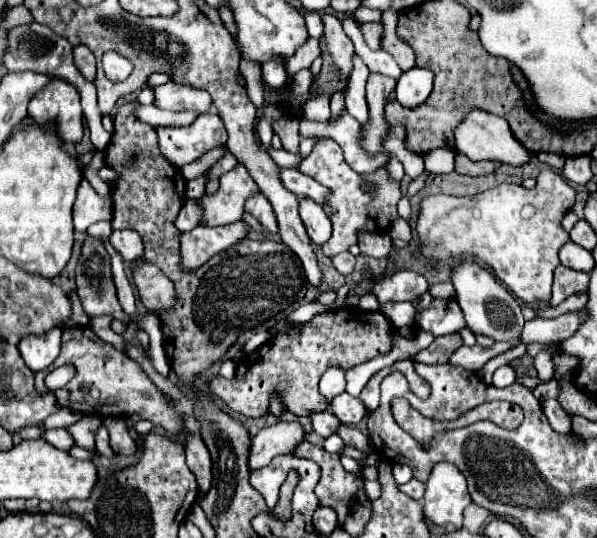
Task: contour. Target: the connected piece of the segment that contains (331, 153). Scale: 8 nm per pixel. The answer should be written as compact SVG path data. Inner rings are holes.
M324 138L322 142L318 142L314 146L314 150L310 152L310 156L304 158L304 162L300 164L300 172L312 176L314 180L318 180L322 186L328 186L332 190L332 196L328 198L328 204L336 208L336 214L332 216L332 238L322 246L326 256L336 256L344 250L348 250L352 244L356 244L356 234L360 230L372 230L372 232L386 232L392 224L392 220L398 216L396 212L396 204L400 200L400 184L392 182L386 174L386 170L376 170L372 174L366 176L366 184L370 186L370 192L362 188L364 178L360 174L356 174L342 158L342 150L334 140Z

